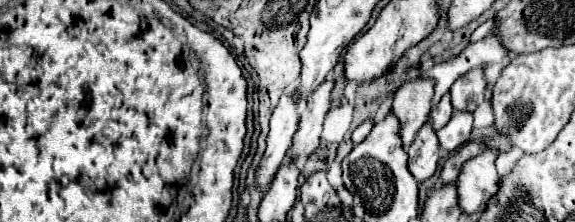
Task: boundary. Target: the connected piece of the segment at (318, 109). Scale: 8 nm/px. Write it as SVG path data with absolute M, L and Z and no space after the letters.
M326 79L318 91L308 95L304 113L300 115L298 131L294 135L294 143L292 143L292 151L290 151L292 157L306 159L318 147L322 123L324 123L326 113L330 111L330 103L332 103L332 89L334 89L334 79Z

